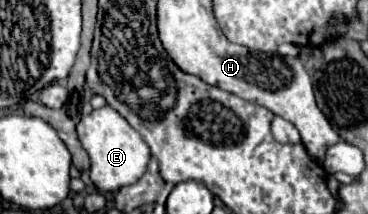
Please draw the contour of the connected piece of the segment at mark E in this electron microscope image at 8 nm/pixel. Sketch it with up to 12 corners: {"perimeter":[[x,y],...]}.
{"perimeter":[[112,107],[78,123],[100,193],[134,185],[150,149]]}

